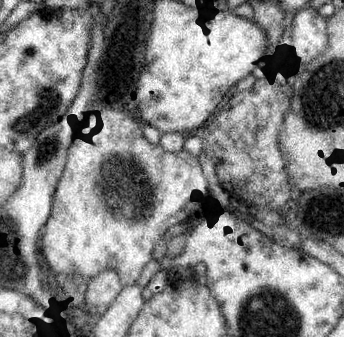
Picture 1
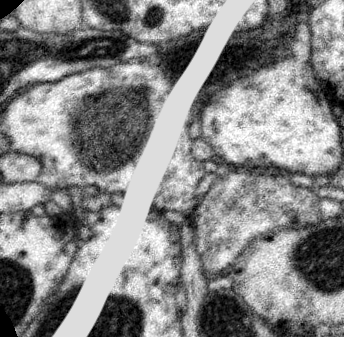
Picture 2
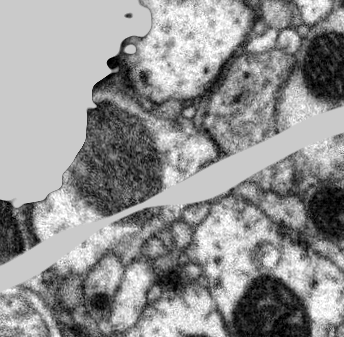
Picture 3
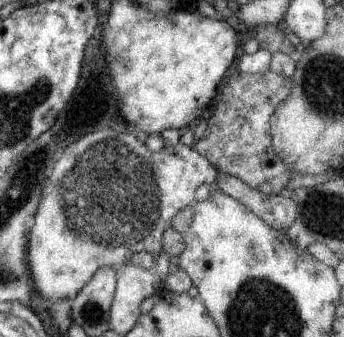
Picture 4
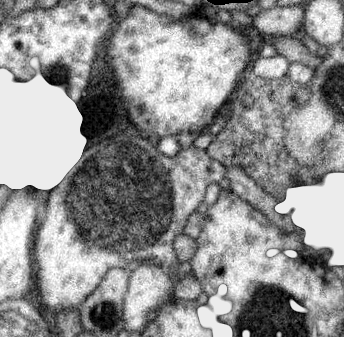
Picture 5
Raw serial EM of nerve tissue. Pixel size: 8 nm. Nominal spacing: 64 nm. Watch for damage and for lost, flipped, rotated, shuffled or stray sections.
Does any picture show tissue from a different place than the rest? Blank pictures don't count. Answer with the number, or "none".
none

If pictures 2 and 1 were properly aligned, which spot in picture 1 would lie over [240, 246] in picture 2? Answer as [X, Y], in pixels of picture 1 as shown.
[278, 160]

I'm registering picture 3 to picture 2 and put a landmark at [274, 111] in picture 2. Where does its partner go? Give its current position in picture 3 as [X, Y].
[180, 33]

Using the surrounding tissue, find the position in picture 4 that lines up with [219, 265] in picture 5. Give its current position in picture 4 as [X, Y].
[209, 260]

